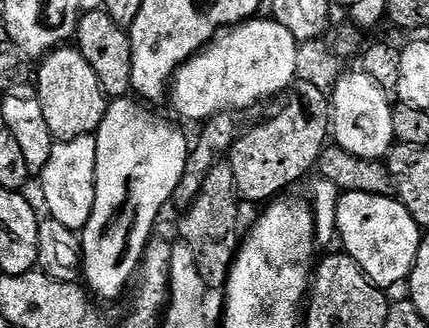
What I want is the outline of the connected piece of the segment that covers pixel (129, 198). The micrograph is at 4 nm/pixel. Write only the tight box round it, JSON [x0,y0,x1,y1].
[81,96,189,302]

